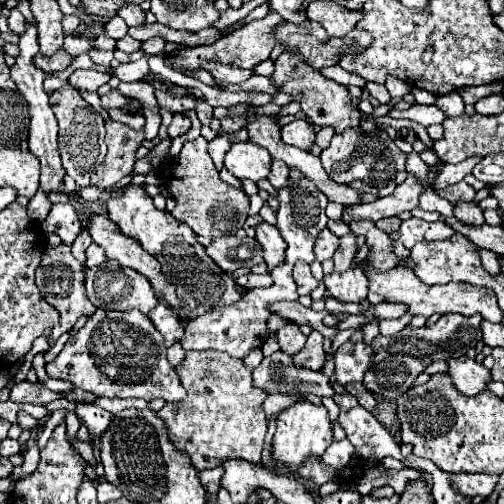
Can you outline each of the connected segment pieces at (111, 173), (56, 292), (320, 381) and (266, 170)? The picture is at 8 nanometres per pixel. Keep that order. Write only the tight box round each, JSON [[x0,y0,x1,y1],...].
[[91,121,143,189],[35,245,95,339],[253,351,335,401],[225,143,271,183]]

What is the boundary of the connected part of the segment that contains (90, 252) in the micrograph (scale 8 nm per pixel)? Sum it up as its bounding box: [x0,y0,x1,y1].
[87,243,105,267]

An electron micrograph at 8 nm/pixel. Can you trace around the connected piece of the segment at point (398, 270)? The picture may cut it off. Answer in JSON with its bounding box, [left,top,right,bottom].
[365,267,503,323]

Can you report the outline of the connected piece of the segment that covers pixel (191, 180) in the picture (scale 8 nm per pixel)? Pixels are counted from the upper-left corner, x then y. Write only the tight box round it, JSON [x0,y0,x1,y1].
[157,137,249,239]

